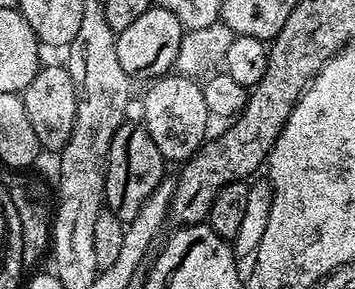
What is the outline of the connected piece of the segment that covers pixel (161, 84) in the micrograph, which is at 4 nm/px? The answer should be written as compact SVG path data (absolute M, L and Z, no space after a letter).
M169 73L161 75L149 87L152 88L142 95L146 105L143 124L150 133L154 145L158 145L158 153L162 153L166 161L191 159L204 146L206 136L209 134L207 131L210 112L203 96L203 86L196 79L187 79L185 75Z

